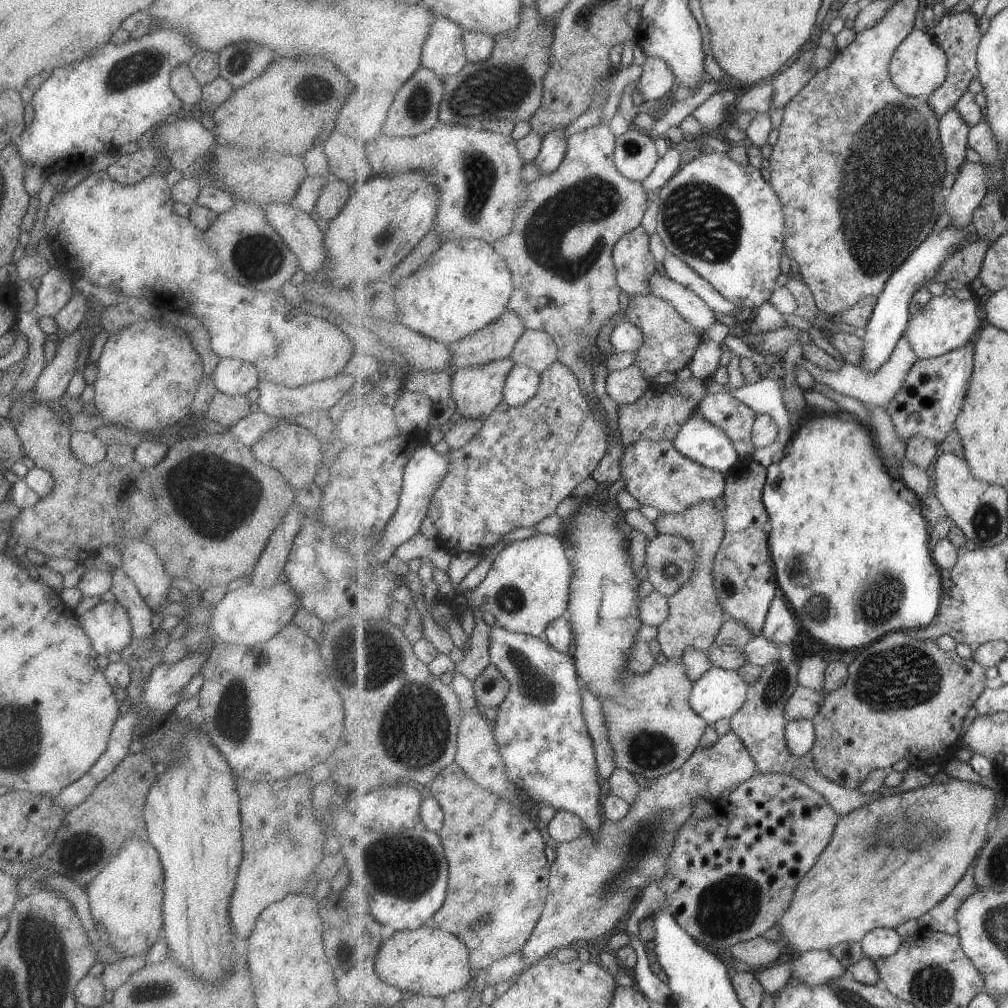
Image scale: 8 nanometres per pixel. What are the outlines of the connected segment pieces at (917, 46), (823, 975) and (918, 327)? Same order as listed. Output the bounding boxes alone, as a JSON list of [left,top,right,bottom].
[[890,30,949,97],[791,949,848,988],[904,295,981,359]]

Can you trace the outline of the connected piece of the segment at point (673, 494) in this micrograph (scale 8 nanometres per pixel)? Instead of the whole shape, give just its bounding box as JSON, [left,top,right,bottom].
[621,440,726,513]

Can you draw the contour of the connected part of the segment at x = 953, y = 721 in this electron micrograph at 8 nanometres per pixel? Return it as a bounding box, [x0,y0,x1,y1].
[799,632,987,789]

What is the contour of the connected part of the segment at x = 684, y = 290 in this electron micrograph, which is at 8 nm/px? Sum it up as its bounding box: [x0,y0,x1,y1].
[649,272,717,332]

